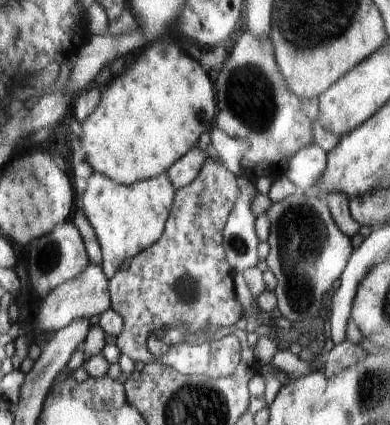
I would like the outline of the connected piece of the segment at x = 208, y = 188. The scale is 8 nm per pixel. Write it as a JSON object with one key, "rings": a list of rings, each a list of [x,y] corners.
{"rings":[[[208,156],[200,168],[198,177],[176,191],[174,205],[166,219],[162,237],[135,255],[128,270],[118,270],[109,280],[111,309],[121,315],[124,327],[122,333],[116,337],[115,346],[120,353],[126,353],[134,361],[149,364],[156,357],[146,345],[148,337],[153,335],[156,329],[174,325],[185,336],[194,339],[210,337],[215,329],[233,327],[245,315],[234,290],[234,274],[222,247],[223,229],[240,193],[236,179],[237,176],[230,173],[222,162]]]}

